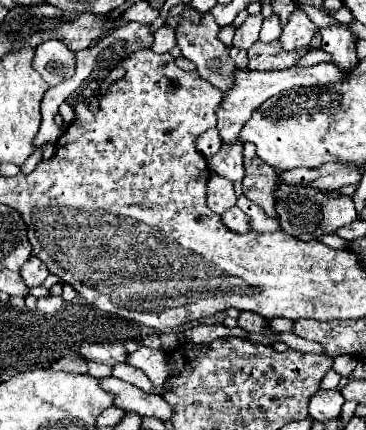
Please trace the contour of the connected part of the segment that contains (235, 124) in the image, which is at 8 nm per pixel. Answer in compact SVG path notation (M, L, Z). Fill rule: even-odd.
M319 63L307 69L285 69L285 71L235 71L235 83L229 93L223 95L223 103L217 109L217 131L221 135L221 141L225 145L237 143L241 127L245 121L249 121L249 115L259 107L259 103L265 103L271 95L277 95L285 89L293 87L307 87L307 85L317 85L317 83L335 83L345 73L341 73L333 63Z

